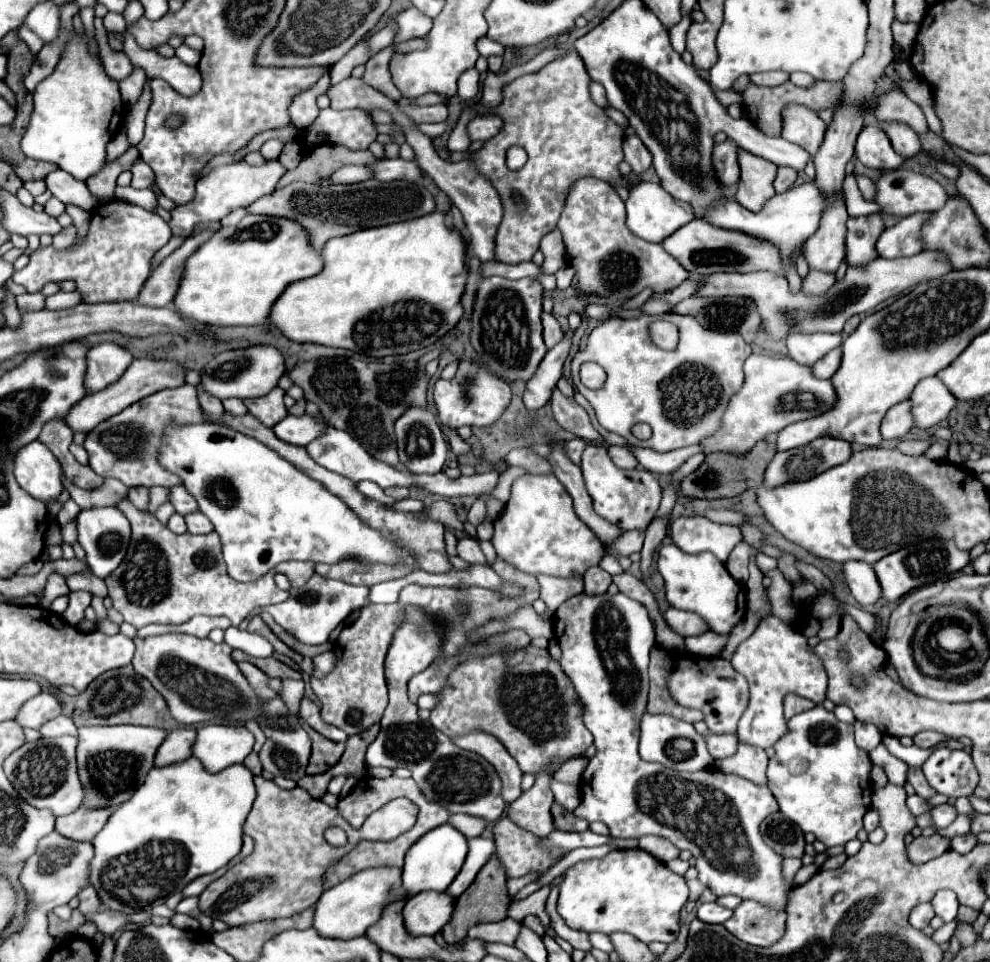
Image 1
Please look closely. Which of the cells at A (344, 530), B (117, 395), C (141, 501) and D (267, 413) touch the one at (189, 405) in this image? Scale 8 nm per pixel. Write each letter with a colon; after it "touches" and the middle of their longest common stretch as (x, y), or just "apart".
A: touches (160, 443)
B: touches (132, 403)
C: touches (138, 485)
D: apart

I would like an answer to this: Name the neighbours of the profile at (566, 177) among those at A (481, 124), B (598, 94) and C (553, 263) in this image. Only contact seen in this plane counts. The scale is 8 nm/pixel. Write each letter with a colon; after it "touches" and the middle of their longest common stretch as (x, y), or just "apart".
A: touches (502, 127)
B: touches (591, 96)
C: touches (544, 235)

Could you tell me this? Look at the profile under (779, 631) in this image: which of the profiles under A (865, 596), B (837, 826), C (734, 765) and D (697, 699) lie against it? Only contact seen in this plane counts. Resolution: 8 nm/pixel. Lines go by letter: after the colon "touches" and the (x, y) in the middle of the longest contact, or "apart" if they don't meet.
A: apart
B: touches (782, 735)
C: touches (751, 744)
D: touches (748, 690)

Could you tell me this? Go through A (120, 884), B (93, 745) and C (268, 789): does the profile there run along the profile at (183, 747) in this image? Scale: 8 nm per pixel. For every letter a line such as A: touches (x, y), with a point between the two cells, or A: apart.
A: touches (173, 762)
B: touches (158, 748)
C: apart

